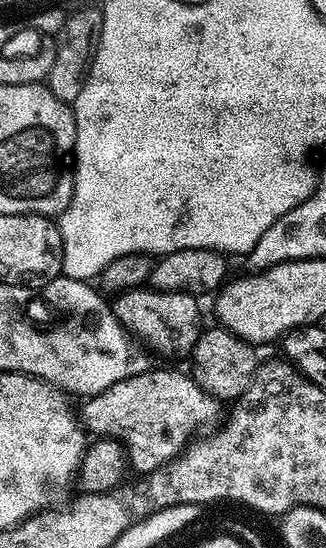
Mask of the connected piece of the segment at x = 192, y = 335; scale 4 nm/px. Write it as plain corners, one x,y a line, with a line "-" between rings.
137,289
115,296
110,306
116,320
124,326
133,340
141,344
144,342
143,346
149,352
157,351
158,354
172,359
175,355
187,356
198,341
202,324
200,307
196,303
199,303
197,296
187,295
181,291

